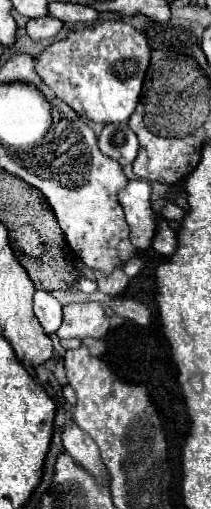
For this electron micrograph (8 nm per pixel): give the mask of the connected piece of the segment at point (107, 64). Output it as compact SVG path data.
M121 20L95 22L47 46L35 58L35 72L79 116L83 114L99 124L117 124L127 122L135 112L149 66L149 52L147 38L133 26Z

